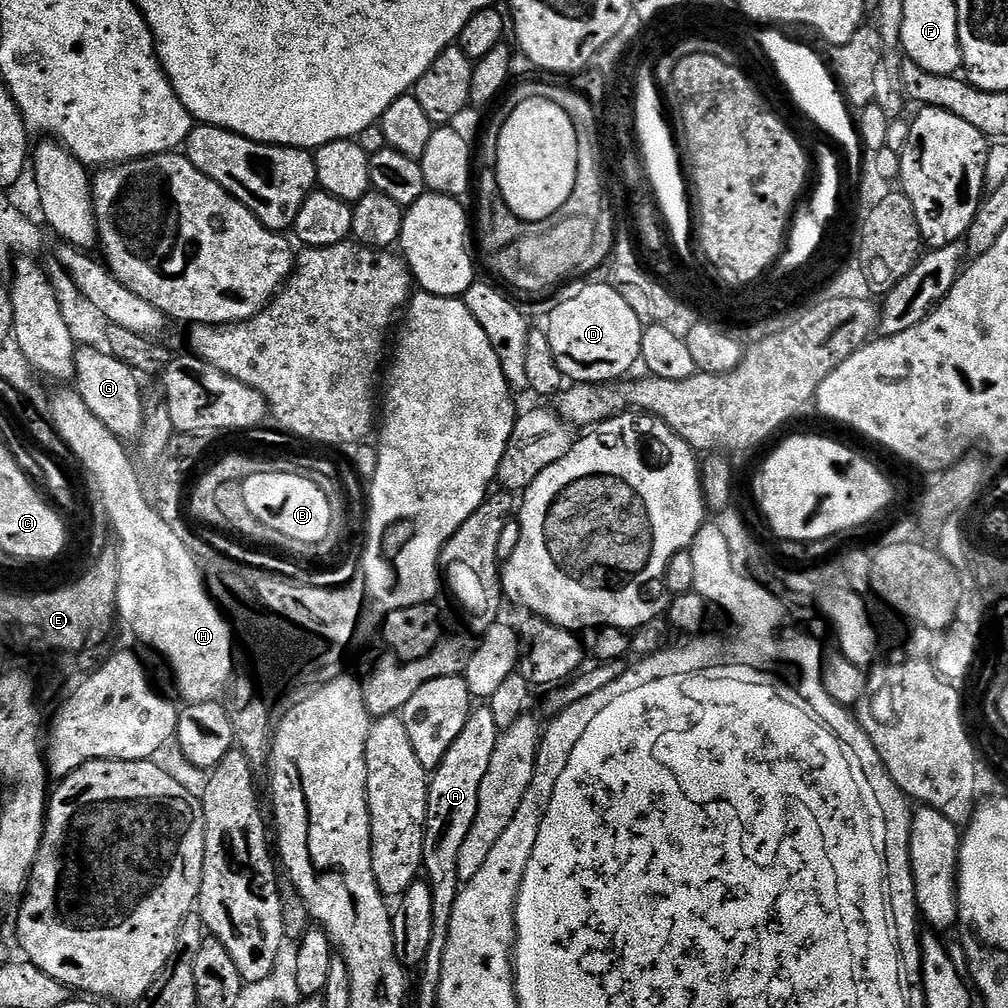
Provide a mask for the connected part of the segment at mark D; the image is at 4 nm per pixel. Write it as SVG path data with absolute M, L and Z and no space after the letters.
M588 282L584 284L582 294L556 302L548 316L546 331L550 338L550 350L554 350L554 362L558 362L558 370L562 370L565 378L577 384L606 384L627 377L631 373L628 371L641 363L640 351L645 327L638 314L630 310L630 302L626 302L626 298L622 298L622 294L618 294L611 283Z

